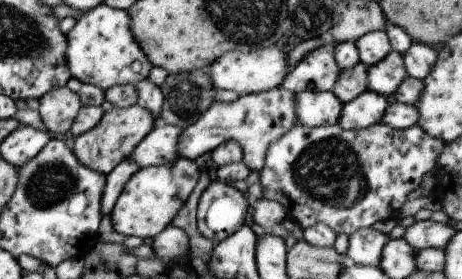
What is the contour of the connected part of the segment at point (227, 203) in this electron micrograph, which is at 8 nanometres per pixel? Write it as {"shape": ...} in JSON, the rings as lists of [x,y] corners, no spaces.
{"shape":[[[210,182],[197,201],[198,233],[214,244],[220,243],[244,224],[247,205],[247,196],[229,184]]]}

